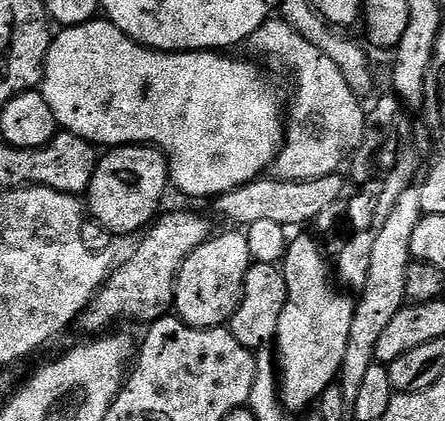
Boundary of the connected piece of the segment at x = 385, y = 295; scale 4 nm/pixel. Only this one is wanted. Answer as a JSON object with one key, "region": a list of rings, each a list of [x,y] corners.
{"region":[[[409,185],[396,196],[376,231],[374,250],[370,253],[370,273],[366,273],[366,285],[359,292],[356,303],[356,324],[350,333],[350,345],[346,345],[346,357],[338,376],[344,386],[348,404],[358,401],[358,389],[365,379],[370,365],[376,362],[376,350],[382,333],[406,305],[406,269],[413,263],[410,240],[418,221],[425,216],[422,209],[422,193],[419,186]]]}

